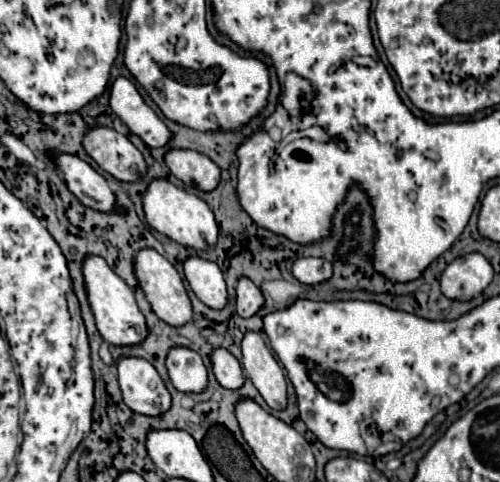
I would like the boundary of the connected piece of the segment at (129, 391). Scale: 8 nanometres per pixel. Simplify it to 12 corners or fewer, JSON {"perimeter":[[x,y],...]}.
{"perimeter":[[143,358],[117,364],[123,402],[161,416],[171,394]]}

